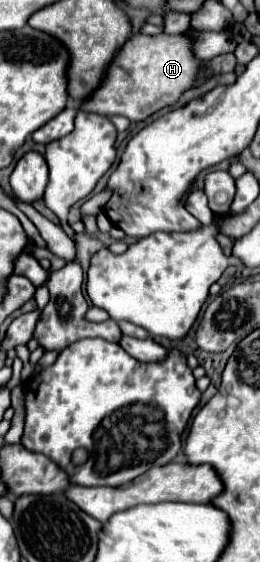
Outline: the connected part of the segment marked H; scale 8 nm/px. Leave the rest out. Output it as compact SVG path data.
M132 34L124 42L124 46L116 52L112 62L106 66L106 74L102 76L100 86L88 98L84 98L78 108L84 112L104 116L120 114L132 122L142 122L154 112L174 104L180 98L180 94L192 86L200 66L204 66L204 70L212 74L232 72L236 66L236 58L234 54L222 54L208 62L200 62L192 56L192 42L186 34L176 36Z

